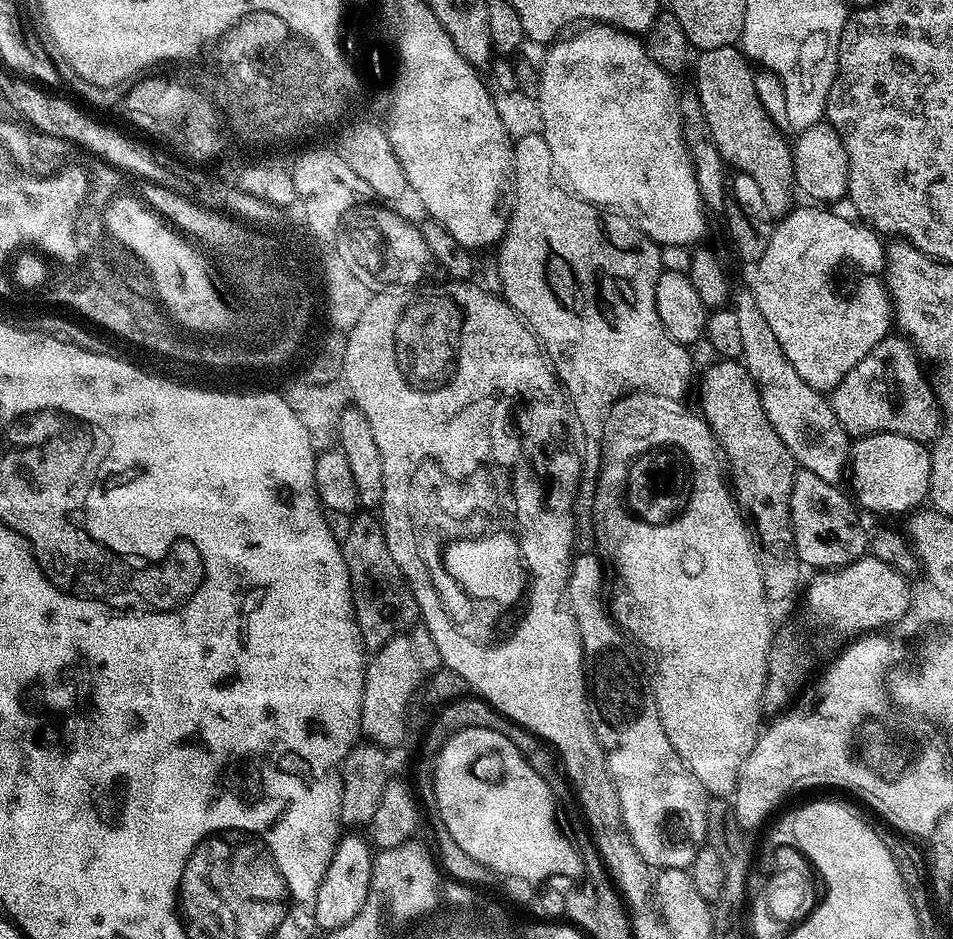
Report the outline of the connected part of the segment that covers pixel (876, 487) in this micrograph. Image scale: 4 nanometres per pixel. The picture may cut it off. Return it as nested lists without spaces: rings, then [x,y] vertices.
[[[872,432],[868,436],[859,437],[851,445],[850,472],[852,468],[853,492],[851,495],[865,513],[877,512],[880,516],[911,513],[929,499],[931,465],[931,451],[917,440],[893,432]]]

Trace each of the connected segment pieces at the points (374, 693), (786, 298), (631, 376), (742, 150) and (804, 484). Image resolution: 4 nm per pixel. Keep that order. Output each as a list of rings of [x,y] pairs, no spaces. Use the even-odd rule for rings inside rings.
[[[409,635],[395,636],[388,643],[378,648],[367,661],[364,671],[363,708],[360,726],[363,735],[381,747],[390,748],[398,745],[406,736],[406,714],[410,700],[419,684],[424,680],[424,671],[418,658],[415,657],[414,646]]]
[[[824,206],[793,207],[784,220],[768,236],[766,254],[754,266],[756,277],[750,291],[766,318],[766,326],[774,330],[782,354],[802,374],[802,378],[819,392],[828,394],[832,389],[889,335],[894,324],[894,303],[885,280],[886,244],[869,225],[838,218]]]
[[[528,134],[526,138],[518,138],[514,141],[512,146],[512,164],[516,168],[516,175],[514,177],[514,203],[512,205],[512,217],[508,219],[508,228],[504,231],[504,239],[500,241],[498,245],[498,251],[500,251],[500,264],[498,263],[498,285],[500,284],[499,291],[502,293],[503,299],[508,301],[509,306],[516,312],[520,313],[524,318],[524,323],[531,328],[532,333],[535,334],[536,339],[540,341],[543,351],[546,353],[548,362],[552,366],[552,371],[555,372],[557,380],[560,381],[570,403],[573,412],[576,413],[576,421],[580,423],[580,430],[584,438],[584,454],[589,461],[596,462],[601,459],[602,456],[602,437],[604,434],[604,417],[609,408],[616,402],[617,398],[625,391],[624,386],[628,388],[636,388],[641,385],[643,389],[649,392],[657,392],[660,396],[665,396],[666,398],[674,398],[675,400],[680,400],[684,398],[684,395],[688,392],[688,387],[693,387],[694,376],[692,380],[692,356],[685,345],[674,342],[674,338],[670,338],[670,334],[666,334],[666,326],[662,326],[662,318],[658,318],[658,306],[654,302],[654,286],[658,286],[658,278],[661,274],[660,267],[660,249],[661,245],[654,243],[642,229],[640,229],[636,224],[633,224],[631,220],[626,219],[625,216],[619,214],[612,214],[608,220],[608,224],[600,224],[600,215],[602,215],[601,209],[595,204],[588,204],[585,200],[581,200],[579,196],[573,194],[563,183],[556,184],[557,177],[554,175],[554,165],[552,162],[552,155],[550,154],[550,146],[546,146],[546,138],[542,134]]]
[[[736,46],[706,50],[695,57],[695,72],[694,92],[700,97],[706,122],[710,122],[710,131],[725,165],[741,168],[760,187],[760,196],[770,211],[787,213],[794,204],[792,192],[796,183],[793,149],[789,141],[780,137],[783,135],[766,110],[762,110],[762,102],[758,102],[758,90],[754,90],[754,68],[748,57]]]
[[[797,471],[794,478],[794,490],[790,494],[792,532],[801,565],[816,568],[812,570],[844,568],[860,559],[870,548],[870,536],[860,525],[861,513],[857,505],[838,489],[835,483],[823,481],[807,471]]]

